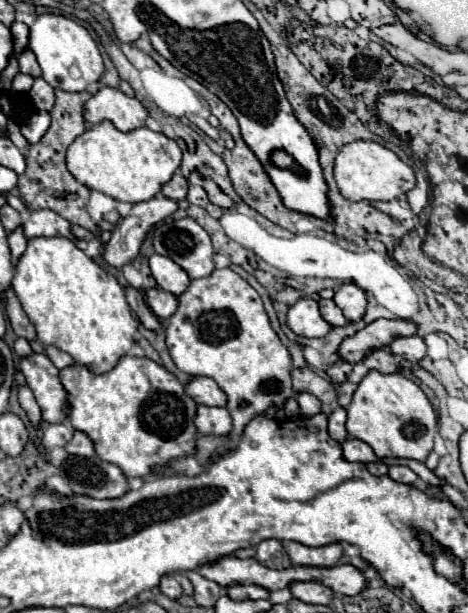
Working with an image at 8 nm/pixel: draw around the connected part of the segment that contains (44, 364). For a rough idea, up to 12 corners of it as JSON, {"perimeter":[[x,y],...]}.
{"perimeter":[[45,354],[19,358],[47,424],[65,422],[65,390]]}

